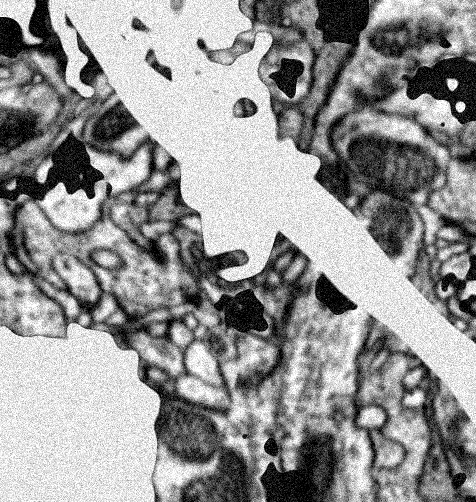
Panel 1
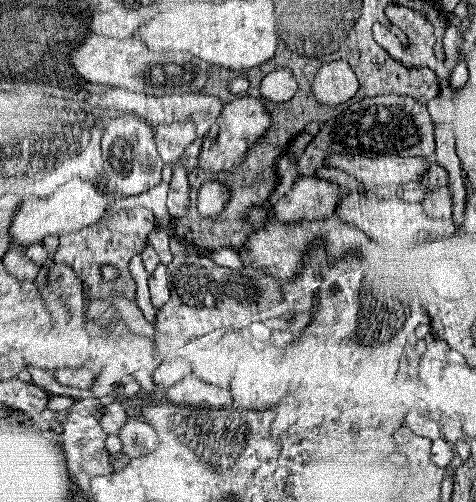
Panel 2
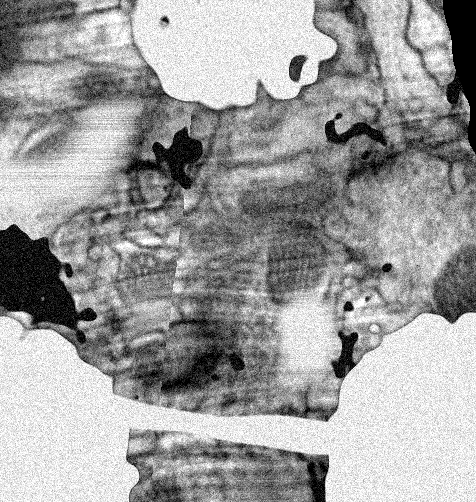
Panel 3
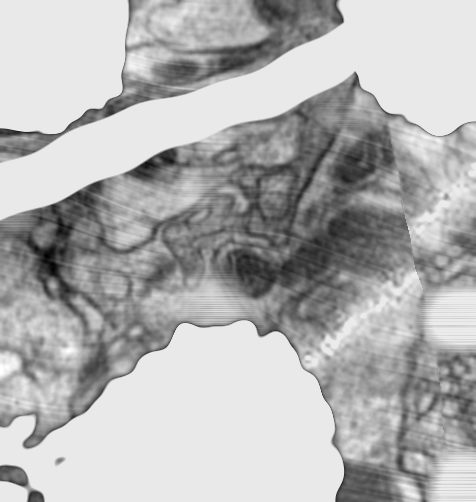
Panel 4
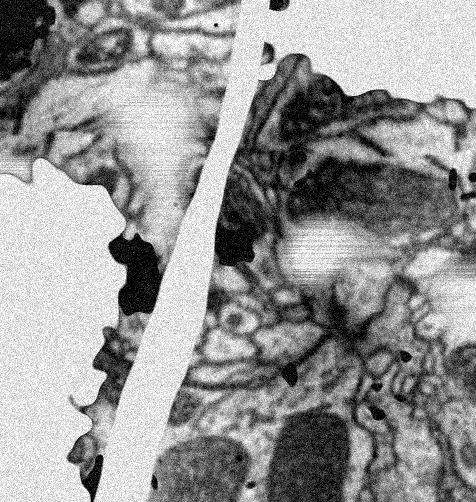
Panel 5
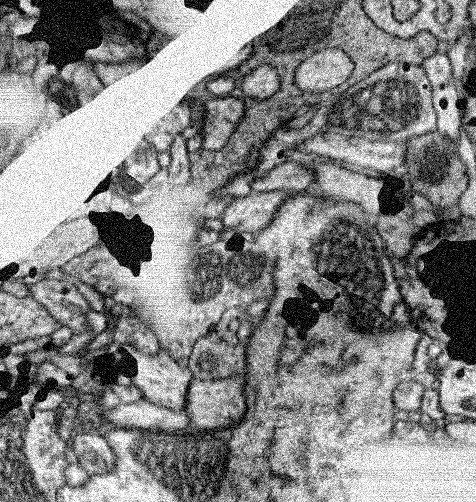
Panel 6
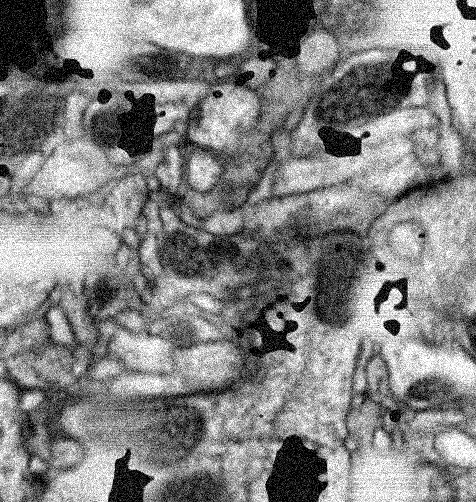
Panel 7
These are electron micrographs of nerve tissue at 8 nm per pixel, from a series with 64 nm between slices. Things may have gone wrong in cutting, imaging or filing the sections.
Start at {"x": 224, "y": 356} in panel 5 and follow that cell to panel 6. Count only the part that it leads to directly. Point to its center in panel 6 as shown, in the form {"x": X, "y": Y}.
{"x": 159, "y": 379}

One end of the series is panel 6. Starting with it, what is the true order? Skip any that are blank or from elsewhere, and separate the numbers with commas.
6, 2, 7, 3, 1, 4, 5

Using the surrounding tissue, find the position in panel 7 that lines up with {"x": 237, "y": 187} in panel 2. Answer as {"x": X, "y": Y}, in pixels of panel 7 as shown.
{"x": 224, "y": 164}

